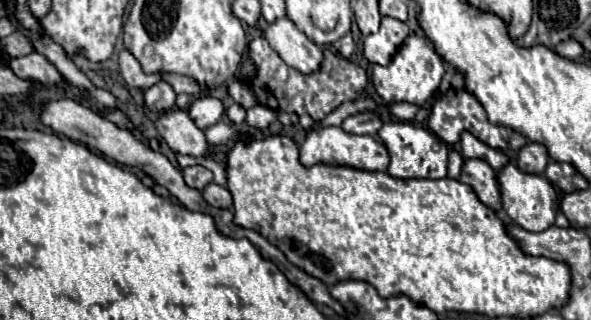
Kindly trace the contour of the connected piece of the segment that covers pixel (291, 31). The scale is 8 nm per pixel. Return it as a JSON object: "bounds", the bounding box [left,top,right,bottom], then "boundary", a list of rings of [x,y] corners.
{"bounds":[262,16,322,74],"boundary":[[[284,16],[276,22],[266,24],[262,34],[288,66],[304,74],[310,74],[318,68],[322,60],[322,50],[314,42],[310,42],[290,18]]]}

